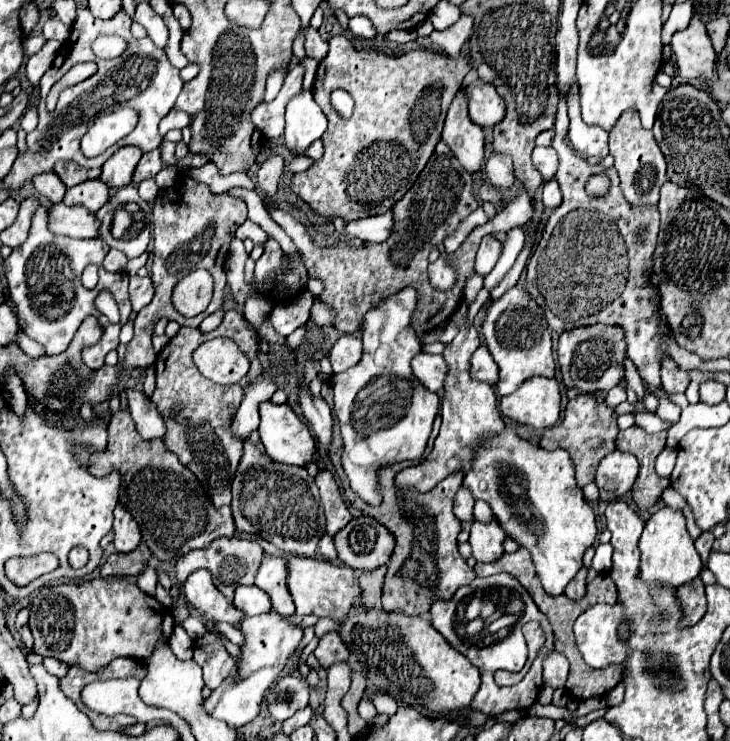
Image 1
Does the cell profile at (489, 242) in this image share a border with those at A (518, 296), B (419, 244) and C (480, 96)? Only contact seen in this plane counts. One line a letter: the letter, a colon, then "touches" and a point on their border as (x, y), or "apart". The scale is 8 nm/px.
A: apart
B: touches (477, 251)
C: apart

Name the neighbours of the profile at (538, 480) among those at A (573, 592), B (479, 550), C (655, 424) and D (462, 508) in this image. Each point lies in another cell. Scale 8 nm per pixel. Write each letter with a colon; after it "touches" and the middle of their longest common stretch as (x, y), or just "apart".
A: touches (571, 579)
B: touches (501, 527)
C: apart
D: touches (469, 490)

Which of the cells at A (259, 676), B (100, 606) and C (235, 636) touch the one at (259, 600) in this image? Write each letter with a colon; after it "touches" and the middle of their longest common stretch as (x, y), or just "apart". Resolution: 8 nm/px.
A: touches (258, 614)
B: apart
C: apart

